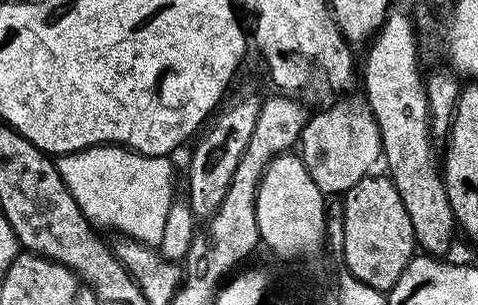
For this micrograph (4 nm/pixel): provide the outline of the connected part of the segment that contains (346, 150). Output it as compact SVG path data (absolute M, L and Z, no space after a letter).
M353 93L339 96L326 108L323 108L326 110L320 111L316 115L311 114L307 118L307 123L299 138L301 159L305 163L311 179L325 195L331 195L331 193L345 194L360 179L369 176L375 170L373 169L374 165L377 162L379 164L382 159L382 140L374 112L372 112L365 94Z

